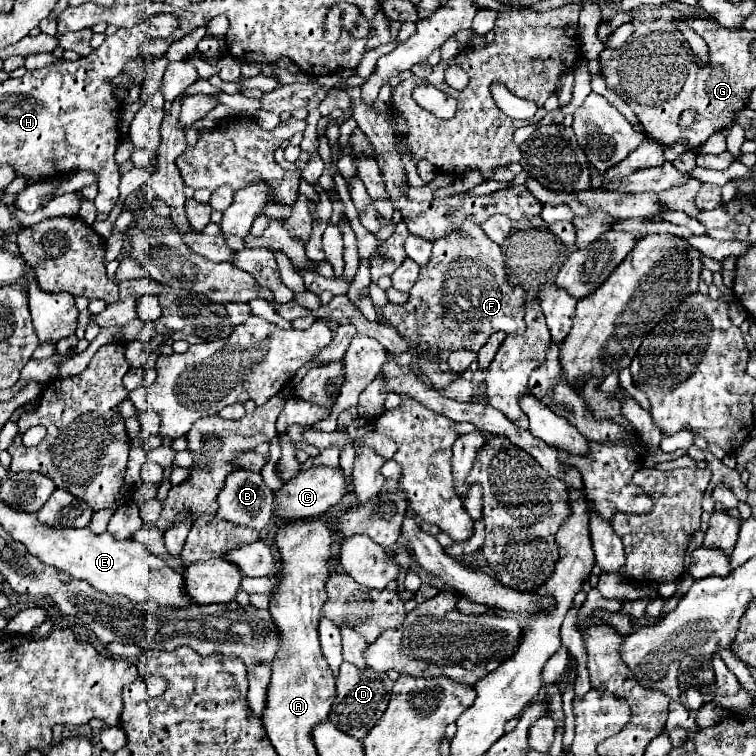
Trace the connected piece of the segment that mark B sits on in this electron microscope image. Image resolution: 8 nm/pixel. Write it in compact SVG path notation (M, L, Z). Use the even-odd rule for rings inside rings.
M237 468L227 476L217 502L219 518L261 532L271 522L274 492L263 482L261 474Z

